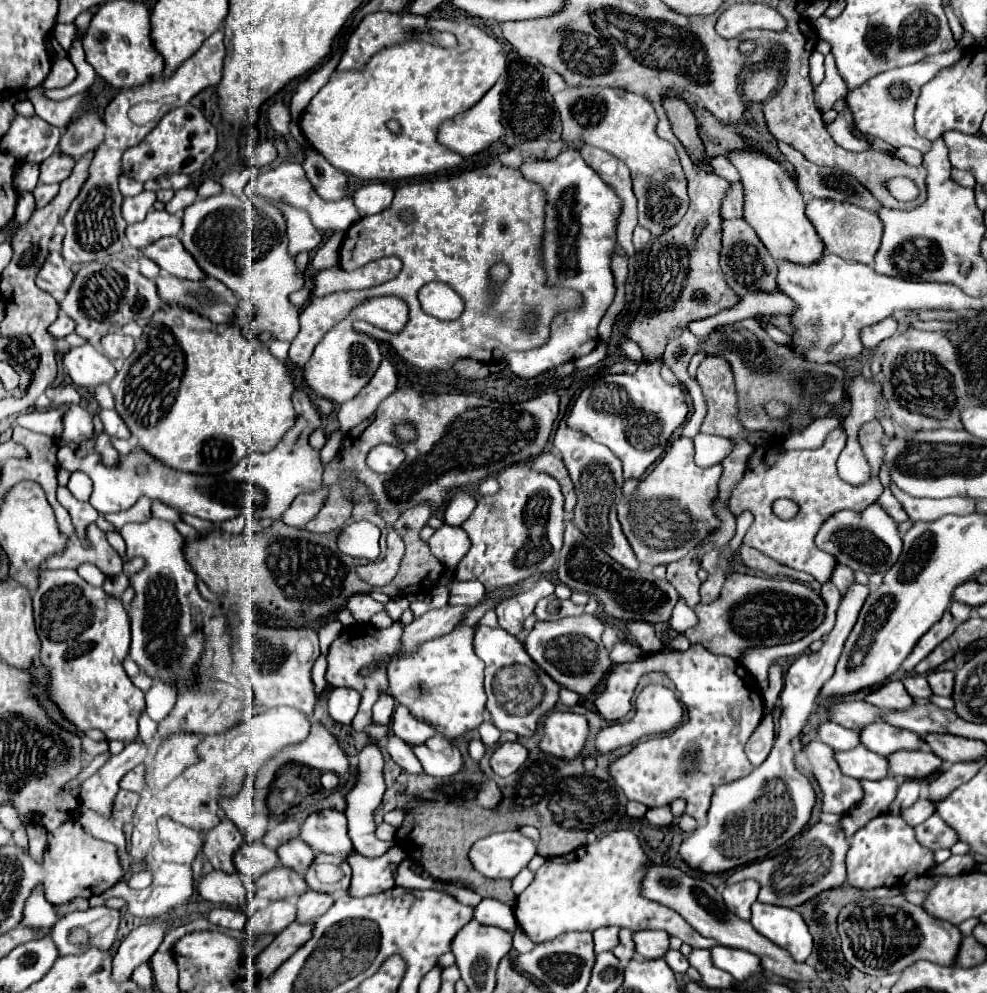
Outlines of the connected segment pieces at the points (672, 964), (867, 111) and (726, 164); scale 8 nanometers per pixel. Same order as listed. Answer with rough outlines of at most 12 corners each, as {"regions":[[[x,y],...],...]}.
{"regions":[[[669,950],[665,956],[669,968],[685,974],[687,958],[679,950]],[[961,48],[887,70],[851,90],[857,128],[929,152],[915,132],[921,88]],[[725,156],[709,158],[715,174],[729,182],[739,180],[739,172]]]}

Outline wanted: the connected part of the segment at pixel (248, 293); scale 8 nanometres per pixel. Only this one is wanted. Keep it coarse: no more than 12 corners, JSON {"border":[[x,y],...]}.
{"border":[[229,192],[185,208],[181,244],[239,298],[243,336],[291,342],[303,286],[285,220]]}

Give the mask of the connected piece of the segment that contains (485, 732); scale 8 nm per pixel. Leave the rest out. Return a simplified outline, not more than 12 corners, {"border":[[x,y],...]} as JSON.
{"border":[[491,720],[477,728],[485,746],[493,746],[501,732]]}

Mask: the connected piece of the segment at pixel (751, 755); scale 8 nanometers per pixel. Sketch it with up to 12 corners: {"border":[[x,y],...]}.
{"border":[[765,716],[751,734],[745,752],[753,766],[769,756],[775,732]]}

